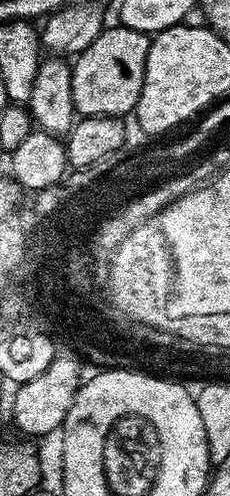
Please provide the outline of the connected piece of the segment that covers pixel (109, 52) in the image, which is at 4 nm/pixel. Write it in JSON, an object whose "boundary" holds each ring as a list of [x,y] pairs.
{"boundary":[[[118,25],[104,30],[90,44],[79,47],[75,55],[74,92],[76,105],[89,114],[107,110],[123,110],[135,107],[136,97],[142,88],[142,76],[146,72],[146,56],[150,52],[152,38],[142,32],[123,30]]]}

